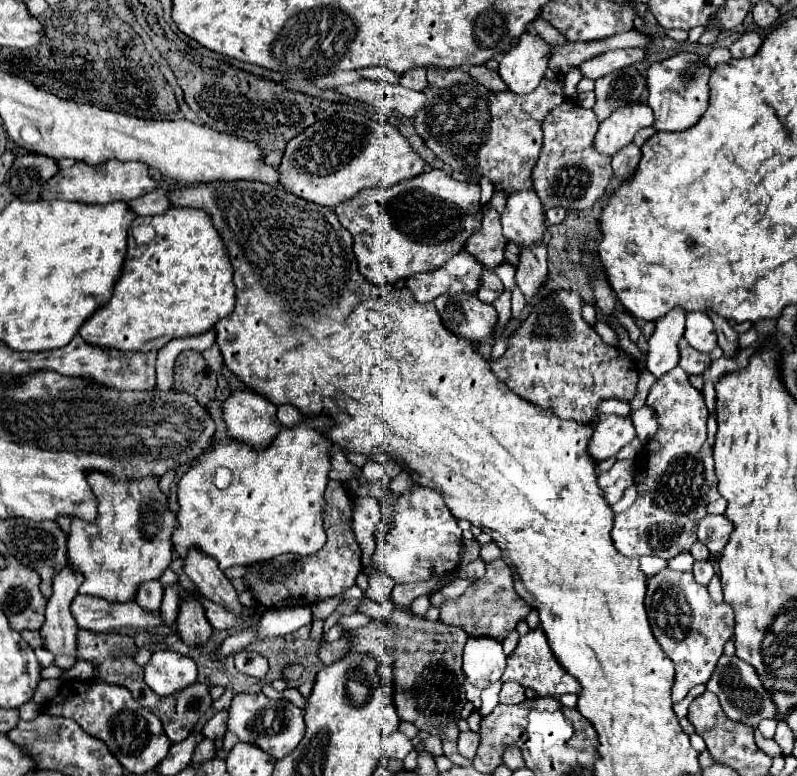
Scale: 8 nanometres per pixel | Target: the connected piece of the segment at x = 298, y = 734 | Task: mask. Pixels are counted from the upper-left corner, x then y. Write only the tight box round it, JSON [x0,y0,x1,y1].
[226,693,306,759]

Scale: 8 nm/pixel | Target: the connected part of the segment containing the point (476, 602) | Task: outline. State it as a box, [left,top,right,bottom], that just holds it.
[440,561,530,641]

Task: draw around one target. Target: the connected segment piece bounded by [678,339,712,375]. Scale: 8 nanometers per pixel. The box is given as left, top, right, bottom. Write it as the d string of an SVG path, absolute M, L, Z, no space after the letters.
M680 339L678 343L678 349L680 349L680 367L686 371L686 373L694 373L694 375L702 375L708 367L710 367L710 357L706 353L700 353L696 349L692 349L686 339Z

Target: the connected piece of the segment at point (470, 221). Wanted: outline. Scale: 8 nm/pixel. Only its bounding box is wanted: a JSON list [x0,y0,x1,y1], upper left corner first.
[336,169,480,283]

